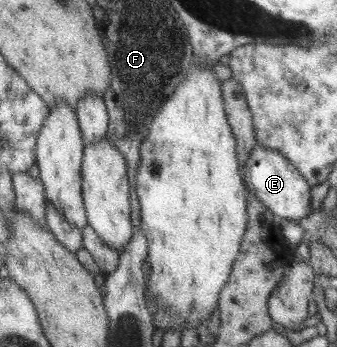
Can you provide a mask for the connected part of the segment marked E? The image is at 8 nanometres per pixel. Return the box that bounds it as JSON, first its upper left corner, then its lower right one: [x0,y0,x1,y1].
[242,143,310,223]

